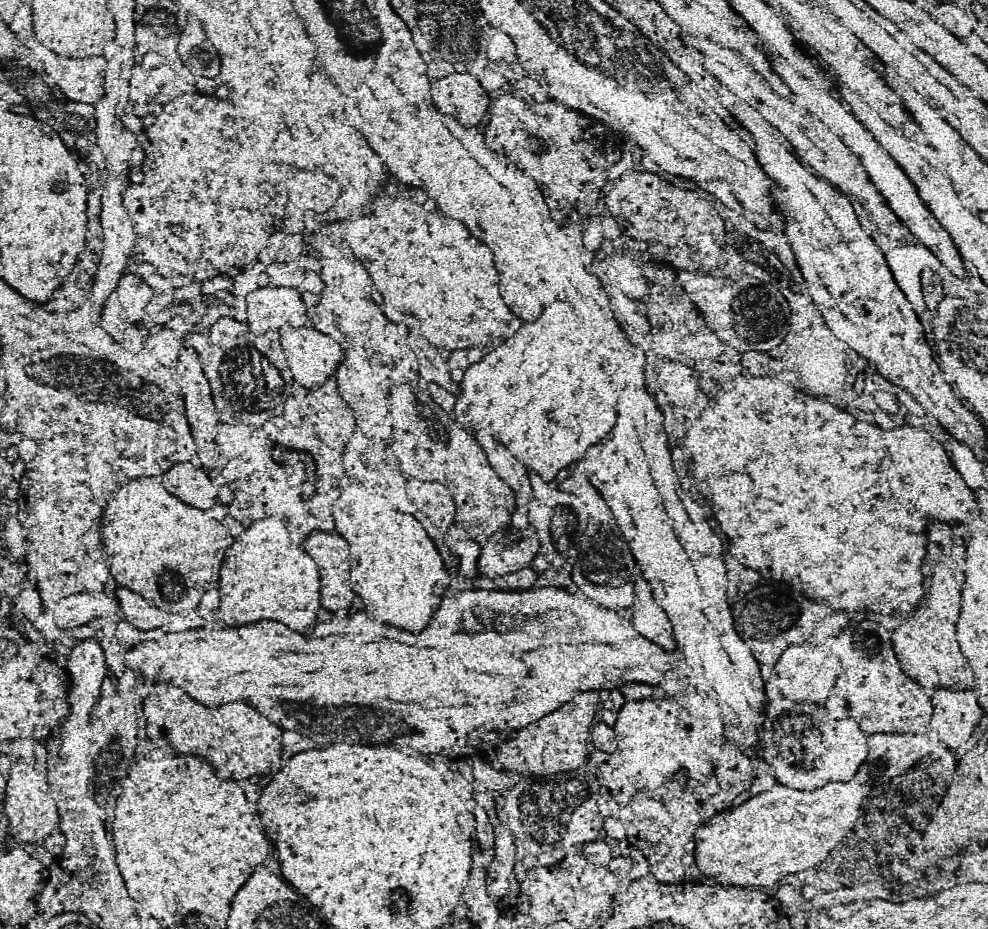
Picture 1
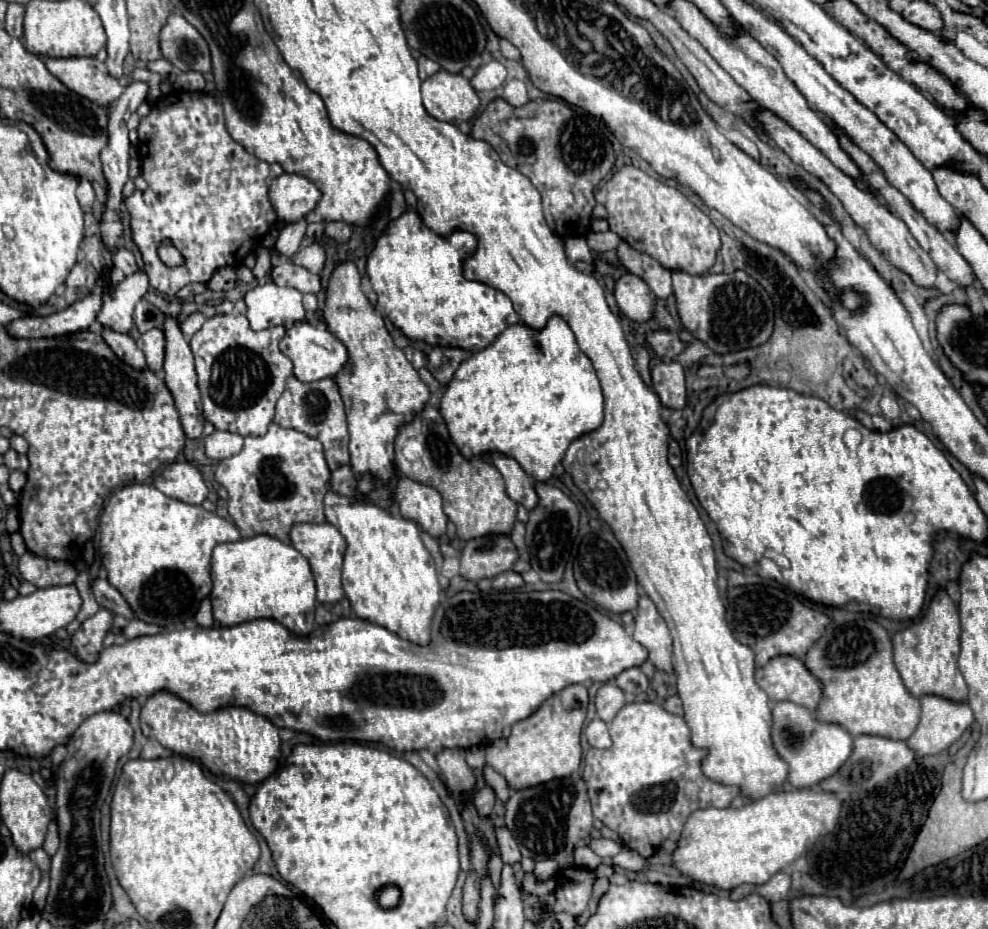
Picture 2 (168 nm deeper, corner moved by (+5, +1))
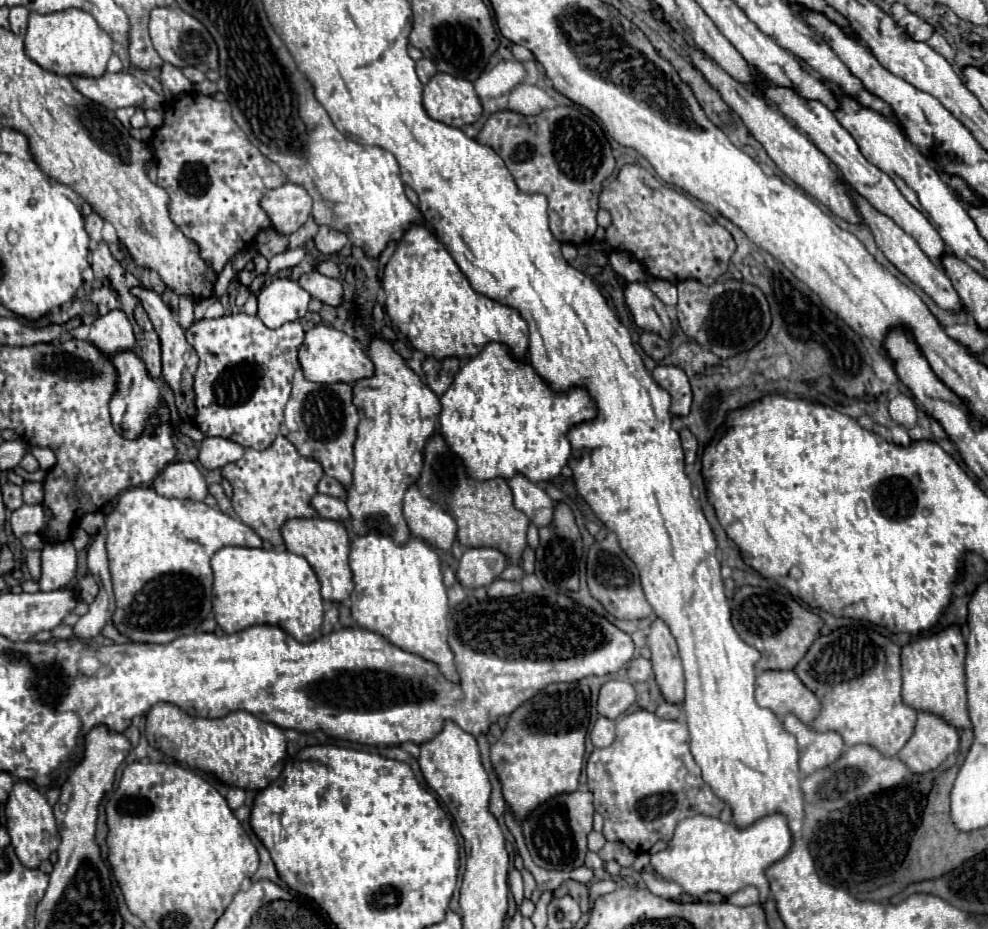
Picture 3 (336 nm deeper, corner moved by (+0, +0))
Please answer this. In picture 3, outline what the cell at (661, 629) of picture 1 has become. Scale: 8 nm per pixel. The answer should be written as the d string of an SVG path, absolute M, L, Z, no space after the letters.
M656 619L650 627L648 647L652 651L652 669L656 683L660 687L662 697L668 703L682 705L684 703L684 671L678 655L676 641L668 629L668 625Z

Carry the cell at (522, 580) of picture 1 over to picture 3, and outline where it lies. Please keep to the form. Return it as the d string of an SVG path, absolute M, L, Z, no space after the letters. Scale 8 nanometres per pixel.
M496 579L490 587L488 587L488 597L512 597L518 595L520 583L518 581L504 581L504 579Z

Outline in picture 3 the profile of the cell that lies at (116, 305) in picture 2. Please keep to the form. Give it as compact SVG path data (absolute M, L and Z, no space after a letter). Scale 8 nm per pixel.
M118 309L104 317L98 317L92 323L88 335L88 343L94 345L102 355L106 355L106 359L120 351L130 351L134 347L134 341L136 339L132 333L132 325L128 317Z

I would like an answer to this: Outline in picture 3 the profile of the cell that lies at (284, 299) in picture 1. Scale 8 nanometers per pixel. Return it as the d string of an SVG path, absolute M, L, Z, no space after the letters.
M276 277L258 293L258 317L270 329L276 329L288 321L302 319L308 311L310 293L296 281Z

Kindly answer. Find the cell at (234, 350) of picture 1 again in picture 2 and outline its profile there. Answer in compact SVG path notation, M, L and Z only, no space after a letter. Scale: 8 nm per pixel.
M219 314L219 316L207 318L203 328L193 334L189 344L195 354L195 368L199 378L197 384L199 384L201 400L203 400L203 416L217 430L239 432L241 436L261 436L263 432L267 432L275 416L275 404L285 390L287 378L293 374L291 360L277 346L279 340L283 338L283 332L285 328L279 328L279 326L255 332L249 328L245 316Z

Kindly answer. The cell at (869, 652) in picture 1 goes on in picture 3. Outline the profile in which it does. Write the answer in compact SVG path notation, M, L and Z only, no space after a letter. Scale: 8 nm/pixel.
M848 625L832 631L830 635L820 635L796 665L794 673L818 697L822 705L820 715L812 721L814 731L836 731L844 739L846 747L872 745L886 757L894 757L912 737L916 711L906 707L900 697L900 647L884 635L868 629L866 625Z

